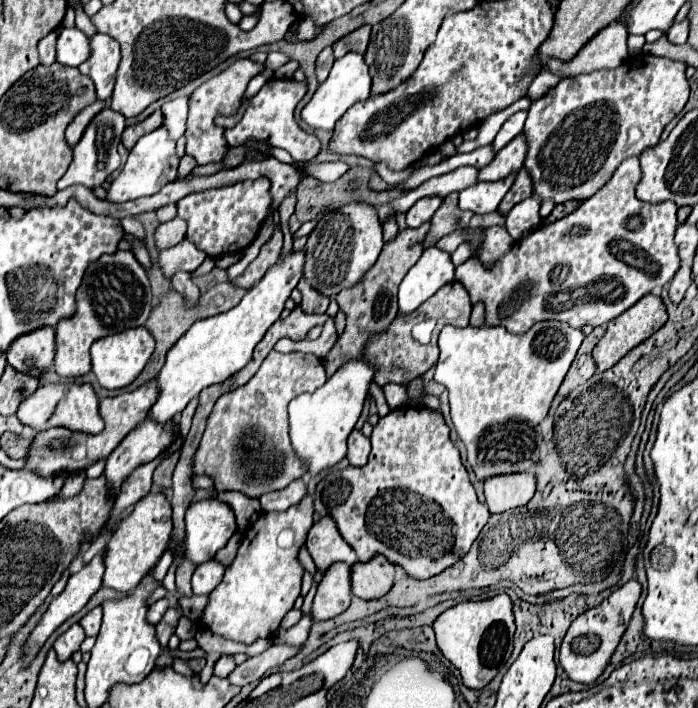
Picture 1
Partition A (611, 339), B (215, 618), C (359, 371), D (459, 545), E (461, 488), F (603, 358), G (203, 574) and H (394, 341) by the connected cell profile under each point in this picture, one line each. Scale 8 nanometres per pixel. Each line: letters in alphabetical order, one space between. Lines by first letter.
A F
B
C
D E
G
H

